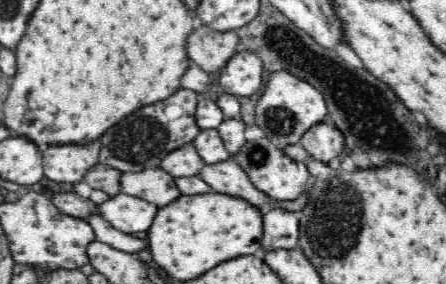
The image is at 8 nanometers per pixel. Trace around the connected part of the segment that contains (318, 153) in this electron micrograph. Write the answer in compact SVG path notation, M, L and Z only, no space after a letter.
M321 123L309 130L304 136L301 145L309 154L322 163L331 164L333 158L346 156L345 136L335 128L326 123Z

